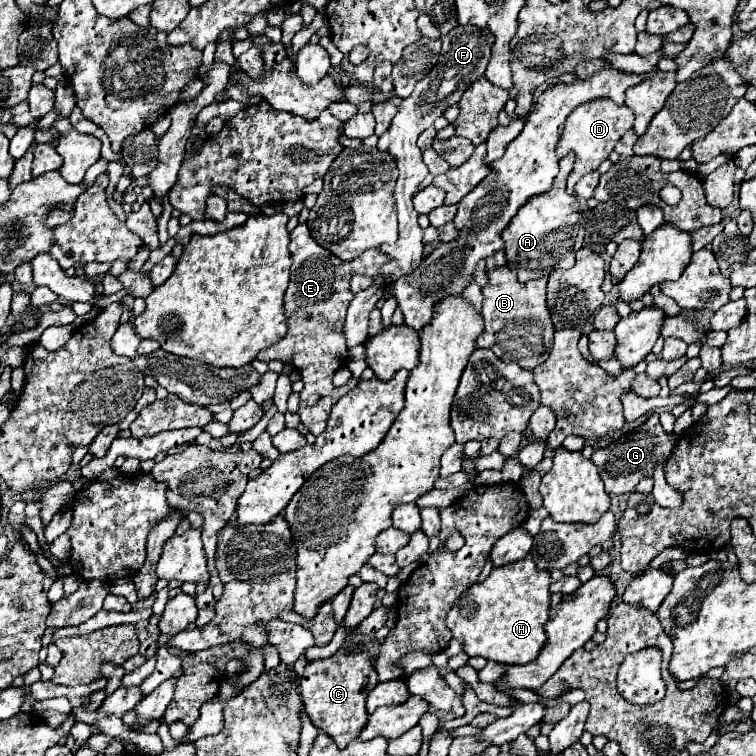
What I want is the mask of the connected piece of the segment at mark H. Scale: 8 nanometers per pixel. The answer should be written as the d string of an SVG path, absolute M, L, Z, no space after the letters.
M528 555L516 563L492 569L484 583L472 585L452 605L446 625L454 639L462 643L468 657L484 657L506 665L526 665L540 653L546 633L544 623L550 609L550 573L534 565Z

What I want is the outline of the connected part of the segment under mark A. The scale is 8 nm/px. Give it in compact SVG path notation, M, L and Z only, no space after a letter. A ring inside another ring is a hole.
M574 153L562 157L560 173L556 175L552 189L528 199L528 203L520 207L516 219L512 219L512 223L508 223L508 227L502 233L508 267L518 273L520 283L550 275L556 269L572 267L574 255L584 247L586 231L584 231L584 215L580 209L582 205L576 195L566 193L566 177L570 175L572 165L574 165Z

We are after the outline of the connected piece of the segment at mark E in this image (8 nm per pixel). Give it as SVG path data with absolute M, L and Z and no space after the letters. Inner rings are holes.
M300 223L292 233L290 233L290 255L292 255L292 277L290 285L284 295L284 311L286 311L286 323L288 323L288 335L274 343L272 347L262 351L262 357L258 353L260 361L282 361L294 365L304 381L304 391L302 401L300 401L300 419L304 427L312 435L320 435L326 429L326 421L330 415L330 409L334 403L344 395L344 393L332 393L330 385L334 373L348 361L348 349L344 343L344 317L348 303L352 301L352 291L350 291L350 279L354 273L362 275L372 275L376 277L380 273L380 265L386 261L386 255L378 249L370 249L362 253L358 259L362 261L340 261L332 253L328 253L324 247L320 247L312 235L306 223Z

